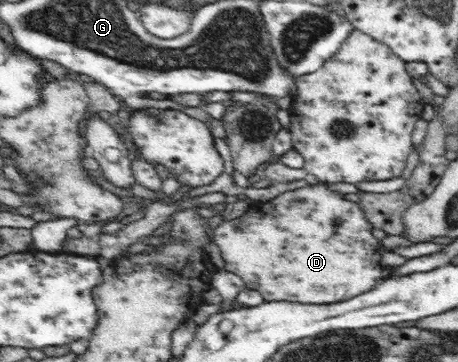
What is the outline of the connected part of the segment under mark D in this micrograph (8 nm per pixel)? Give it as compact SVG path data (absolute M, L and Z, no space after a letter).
M327 183L307 185L292 191L286 191L276 198L267 202L253 203L242 216L223 221L213 230L213 239L215 244L221 250L223 260L225 260L225 270L235 273L242 278L246 288L257 291L264 301L293 301L293 303L315 303L315 305L323 305L323 303L335 303L335 301L347 301L355 295L361 295L365 291L369 291L371 287L375 287L377 283L381 283L387 276L385 267L381 264L381 257L386 249L379 244L379 240L372 234L375 228L371 224L371 220L367 220L364 211L358 206L358 203L349 202L344 198L343 194L337 194L327 188Z

